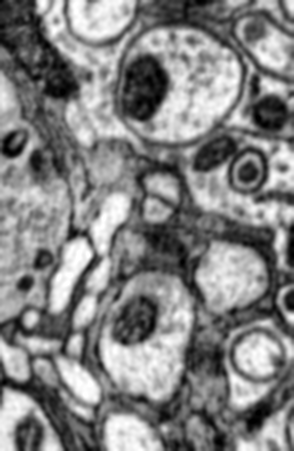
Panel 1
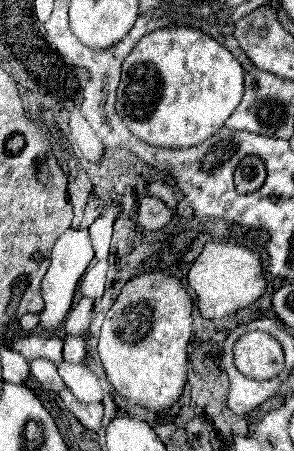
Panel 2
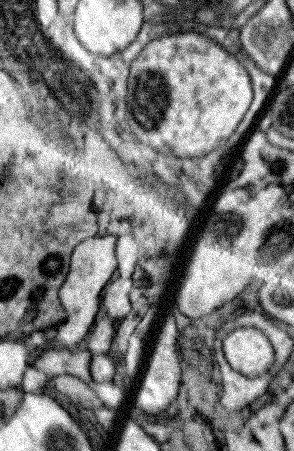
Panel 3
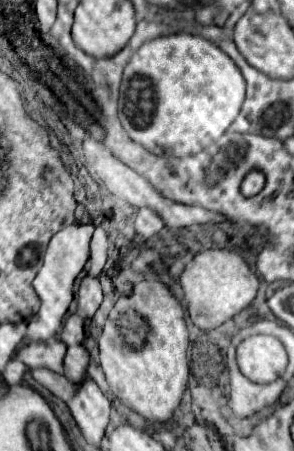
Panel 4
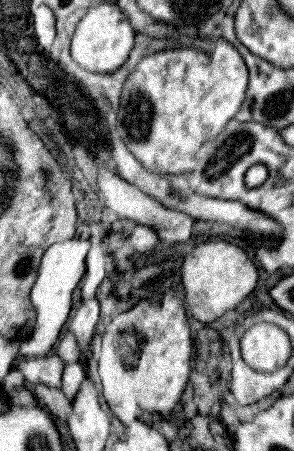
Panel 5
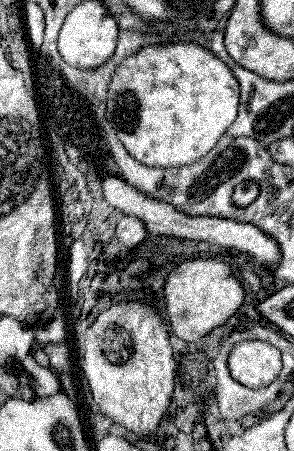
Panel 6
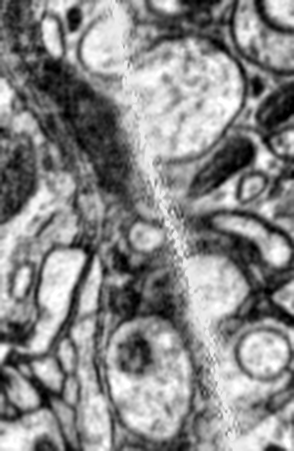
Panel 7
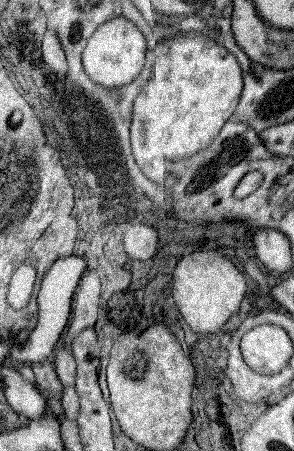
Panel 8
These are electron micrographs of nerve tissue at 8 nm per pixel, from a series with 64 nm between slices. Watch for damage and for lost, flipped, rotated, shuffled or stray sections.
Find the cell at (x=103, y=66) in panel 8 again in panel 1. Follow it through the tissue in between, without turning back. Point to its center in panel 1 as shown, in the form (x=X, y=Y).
(x=104, y=4)

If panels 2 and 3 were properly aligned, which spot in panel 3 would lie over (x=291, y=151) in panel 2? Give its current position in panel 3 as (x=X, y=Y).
(x=270, y=141)

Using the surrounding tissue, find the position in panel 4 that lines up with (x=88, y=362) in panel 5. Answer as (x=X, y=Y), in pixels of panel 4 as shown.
(x=90, y=350)

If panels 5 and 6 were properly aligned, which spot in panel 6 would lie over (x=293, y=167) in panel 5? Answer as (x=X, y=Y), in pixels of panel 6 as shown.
(x=285, y=180)

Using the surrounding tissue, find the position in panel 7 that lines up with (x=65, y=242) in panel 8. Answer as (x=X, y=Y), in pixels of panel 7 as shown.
(x=64, y=237)

